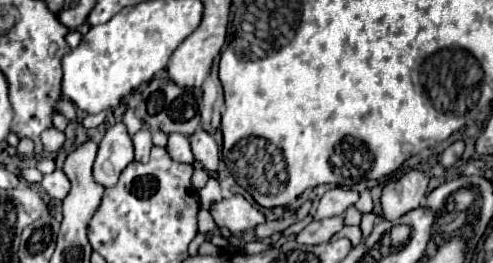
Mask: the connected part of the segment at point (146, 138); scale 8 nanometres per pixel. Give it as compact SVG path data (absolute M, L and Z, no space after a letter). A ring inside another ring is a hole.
M140 129L136 135L132 135L134 143L134 159L140 163L148 163L150 149L152 149L152 135L148 129Z

